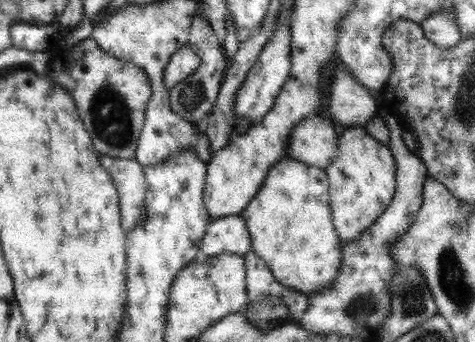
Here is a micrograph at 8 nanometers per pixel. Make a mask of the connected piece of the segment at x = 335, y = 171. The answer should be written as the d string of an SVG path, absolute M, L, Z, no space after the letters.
M348 126L339 136L339 149L335 158L324 170L329 183L329 206L335 232L340 240L355 240L383 214L393 200L397 181L396 163L391 150L388 145L371 137L364 126Z

